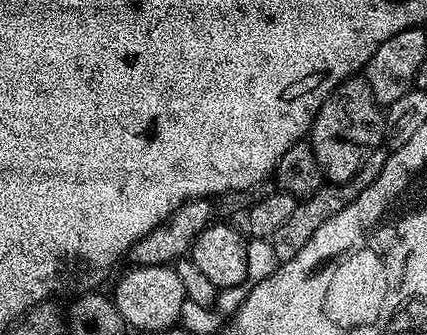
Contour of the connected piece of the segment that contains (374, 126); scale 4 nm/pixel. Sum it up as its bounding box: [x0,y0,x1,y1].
[309,74,384,184]

